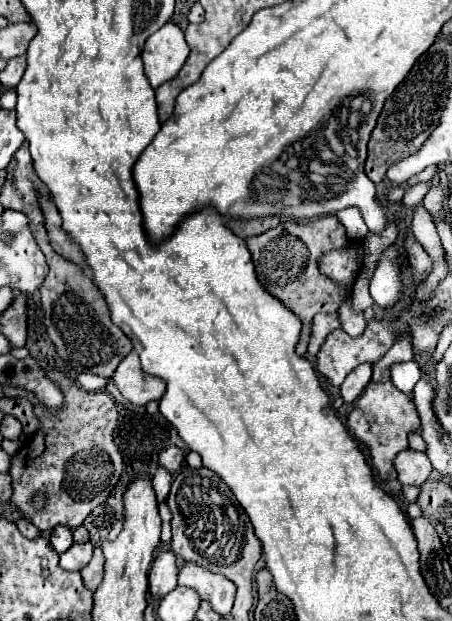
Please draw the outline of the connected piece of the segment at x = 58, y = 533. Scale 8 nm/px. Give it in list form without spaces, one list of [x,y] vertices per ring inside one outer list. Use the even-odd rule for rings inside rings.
[[[66,526],[56,528],[56,530],[50,534],[50,542],[52,542],[52,546],[54,546],[54,550],[56,550],[58,554],[66,552],[66,550],[74,544],[74,540],[72,540],[72,530],[66,528]]]

